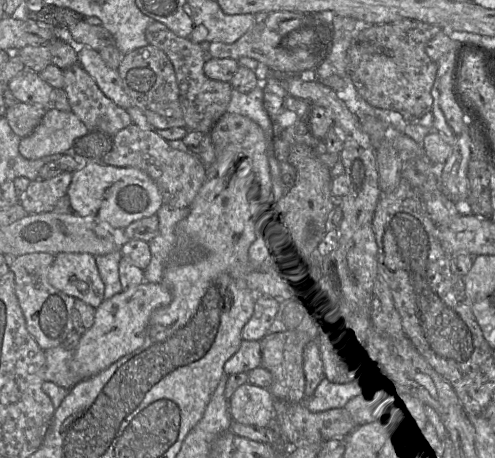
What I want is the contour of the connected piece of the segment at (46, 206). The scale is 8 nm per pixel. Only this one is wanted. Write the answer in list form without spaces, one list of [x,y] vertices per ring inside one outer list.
[[[62,173],[48,180],[31,181],[19,199],[27,214],[53,212],[60,199],[66,194],[73,173]]]

